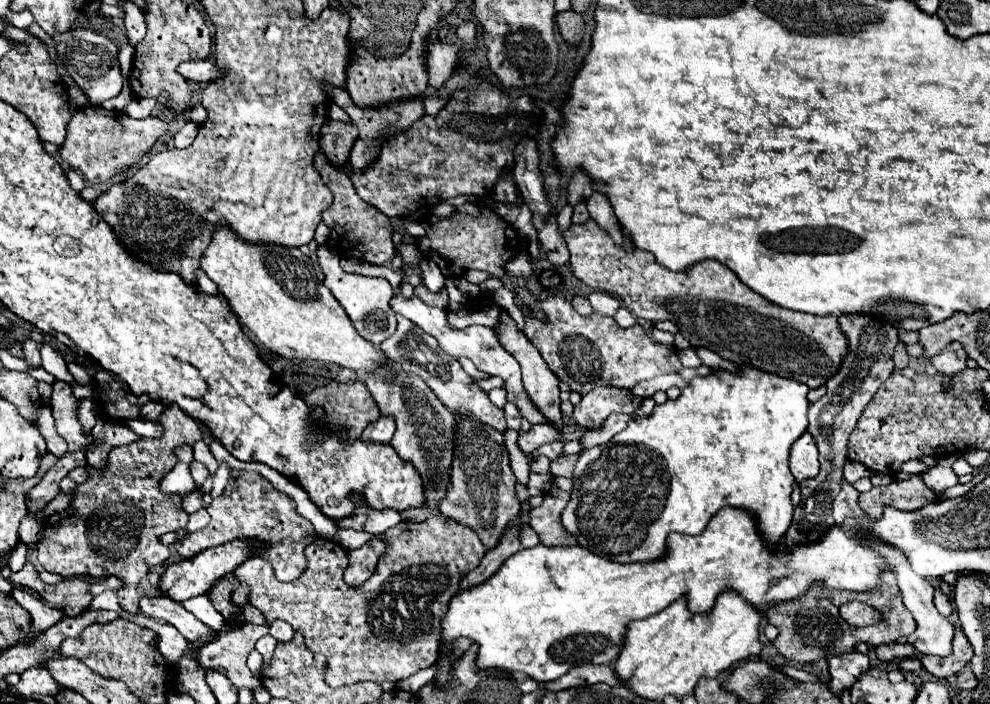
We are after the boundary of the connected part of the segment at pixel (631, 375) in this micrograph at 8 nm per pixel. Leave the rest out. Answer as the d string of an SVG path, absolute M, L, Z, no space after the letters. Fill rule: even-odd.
M527 288L515 290L521 300L523 316L525 316L525 336L539 348L543 360L553 370L553 374L571 386L573 392L587 394L599 384L613 384L619 388L633 388L641 380L655 378L657 374L679 372L681 362L673 348L657 344L651 336L639 326L621 328L613 318L593 314L589 318L579 316L569 300L561 296L549 296L545 300L533 298ZM533 310L543 310L547 314L547 322L533 318Z

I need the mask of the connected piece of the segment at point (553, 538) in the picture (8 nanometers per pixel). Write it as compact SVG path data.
M553 478L553 486L543 494L543 504L531 510L531 526L537 530L541 544L545 546L571 546L577 544L577 538L567 532L561 524L561 514L571 500L573 480L571 478Z

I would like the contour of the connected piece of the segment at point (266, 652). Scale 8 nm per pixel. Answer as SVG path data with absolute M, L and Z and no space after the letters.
M270 634L261 637L255 644L255 649L262 655L261 668L258 670L258 674L261 674L263 668L269 666L269 662L273 657L275 647L278 641L273 638Z

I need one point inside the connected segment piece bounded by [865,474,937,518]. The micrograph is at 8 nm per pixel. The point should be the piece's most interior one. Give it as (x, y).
(910, 494)

